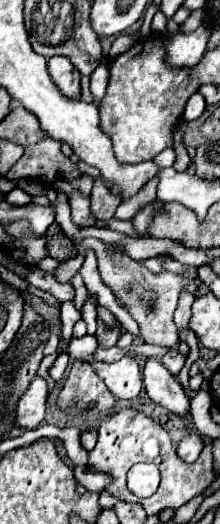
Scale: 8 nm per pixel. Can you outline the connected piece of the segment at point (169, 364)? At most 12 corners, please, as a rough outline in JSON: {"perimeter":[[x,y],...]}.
{"perimeter":[[170,349],[162,357],[162,365],[178,375],[184,367],[184,357],[178,349]]}

